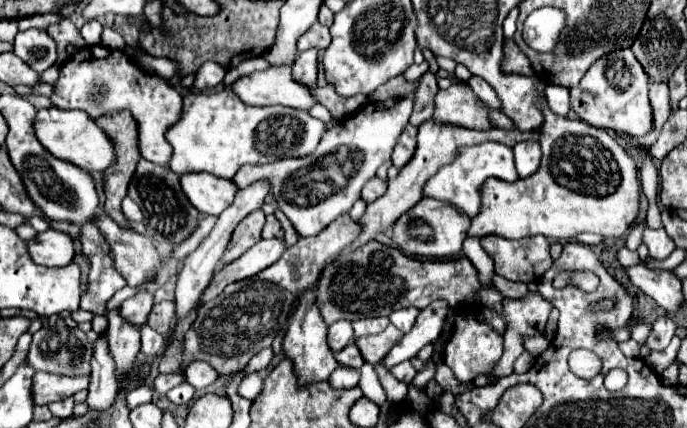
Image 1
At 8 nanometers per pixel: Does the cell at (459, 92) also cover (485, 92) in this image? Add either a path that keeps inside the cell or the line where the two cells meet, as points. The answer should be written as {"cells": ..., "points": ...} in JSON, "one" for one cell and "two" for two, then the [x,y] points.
{"cells":"two","points":[[467,82],[486,107]]}

